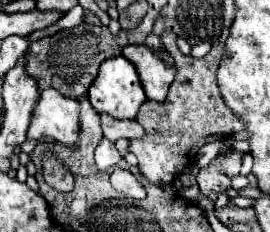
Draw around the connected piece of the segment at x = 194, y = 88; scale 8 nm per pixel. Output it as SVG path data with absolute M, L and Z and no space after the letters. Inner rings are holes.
M164 32L162 36L164 48L170 52L176 64L176 78L170 86L170 92L164 102L146 100L136 116L136 120L146 130L144 140L130 140L130 152L138 158L138 168L142 176L160 186L172 184L190 164L198 151L206 142L224 140L236 132L242 132L246 126L228 110L226 102L220 98L220 88L216 82L216 70L224 56L224 44L214 44L212 50L204 58L184 56L176 46L176 34Z

